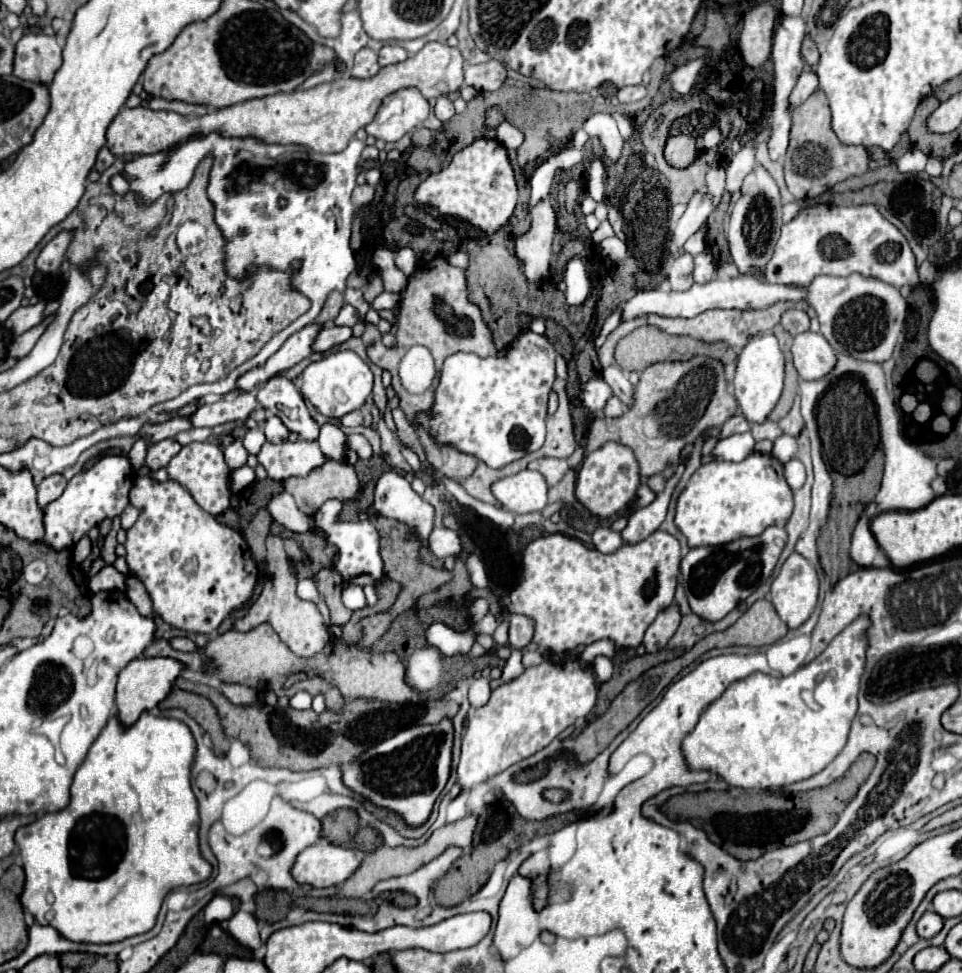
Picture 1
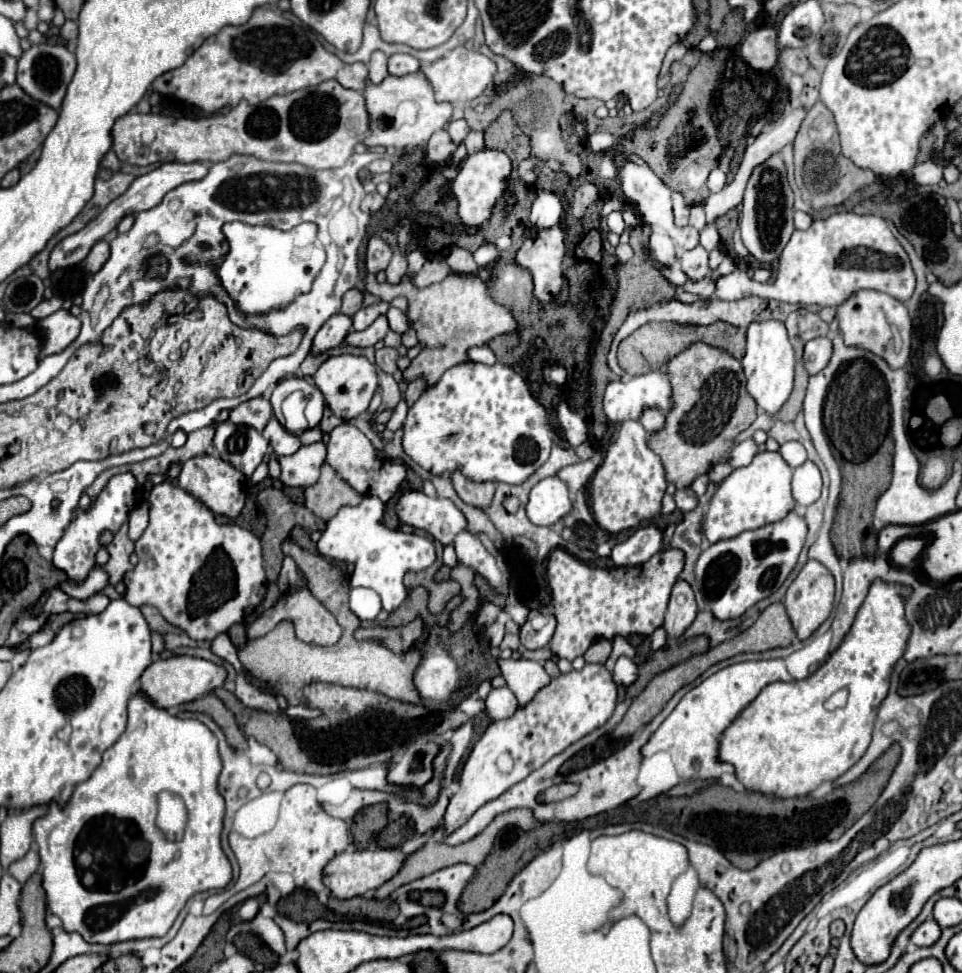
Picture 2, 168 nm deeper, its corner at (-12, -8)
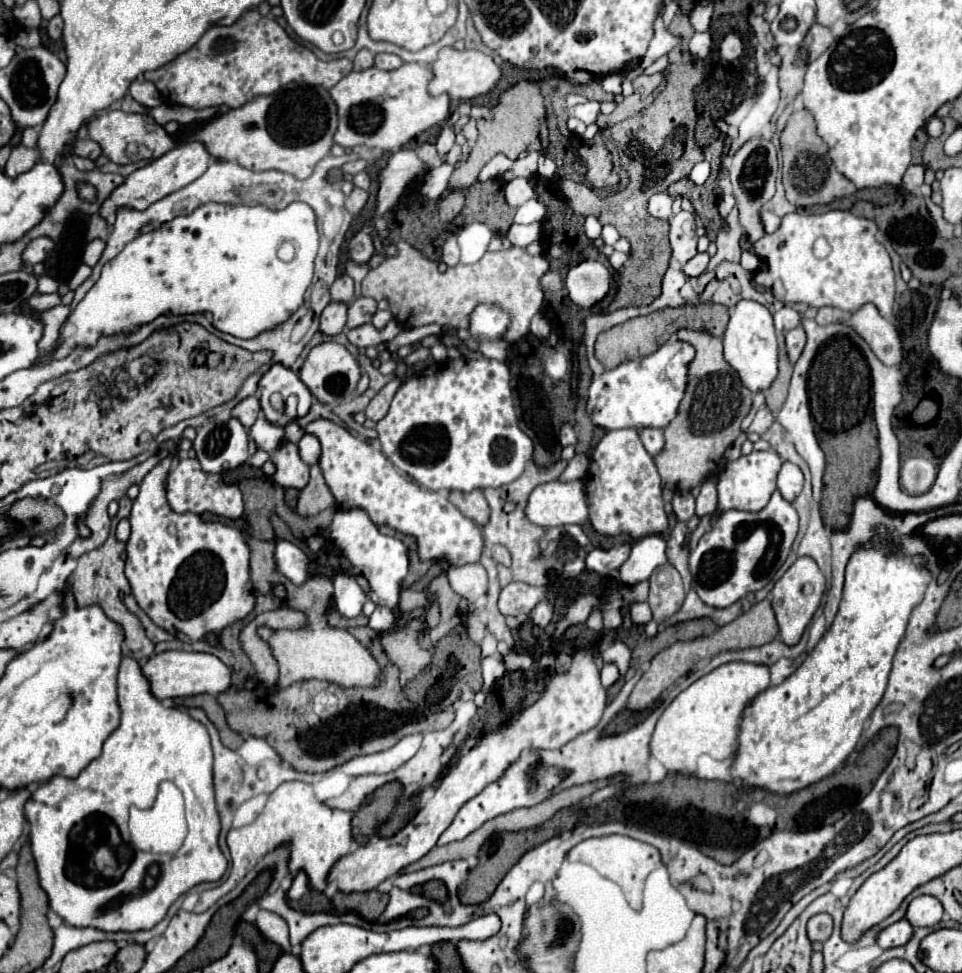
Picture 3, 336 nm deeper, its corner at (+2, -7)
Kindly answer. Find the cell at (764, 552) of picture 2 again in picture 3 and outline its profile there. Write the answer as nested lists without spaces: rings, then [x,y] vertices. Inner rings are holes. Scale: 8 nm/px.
[[[717,480],[705,481],[699,497],[696,497],[696,515],[717,513],[717,517],[711,531],[705,533],[699,539],[699,545],[691,551],[689,567],[697,595],[711,607],[727,607],[747,593],[759,591],[775,577],[795,541],[799,515],[793,503],[785,501],[779,491],[771,495],[761,511],[719,511],[716,484]]]

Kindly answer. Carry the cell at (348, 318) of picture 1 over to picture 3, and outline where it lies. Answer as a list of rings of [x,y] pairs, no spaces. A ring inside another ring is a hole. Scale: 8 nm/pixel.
[[[357,297],[349,305],[349,319],[347,319],[347,329],[355,329],[359,325],[371,323],[373,315],[377,311],[377,301],[369,297]]]

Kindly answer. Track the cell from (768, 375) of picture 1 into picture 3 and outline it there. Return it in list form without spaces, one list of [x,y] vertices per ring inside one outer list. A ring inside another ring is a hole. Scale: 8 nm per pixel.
[[[741,299],[729,319],[727,331],[725,331],[725,361],[739,373],[745,387],[751,391],[763,391],[767,389],[778,374],[778,345],[785,335],[776,335],[773,317],[769,309],[757,301]]]

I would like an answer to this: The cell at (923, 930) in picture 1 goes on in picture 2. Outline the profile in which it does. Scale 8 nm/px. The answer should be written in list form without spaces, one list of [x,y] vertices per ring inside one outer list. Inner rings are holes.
[[[927,918],[911,936],[911,942],[917,946],[931,946],[941,936],[941,926],[935,924],[933,918]]]

